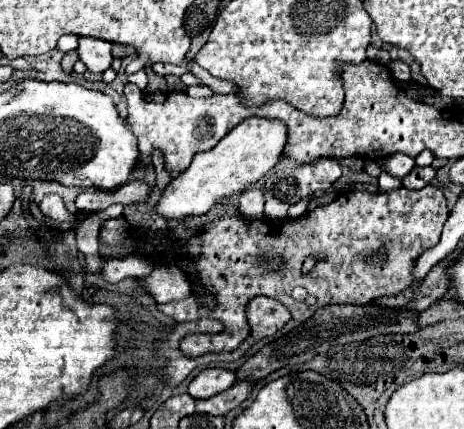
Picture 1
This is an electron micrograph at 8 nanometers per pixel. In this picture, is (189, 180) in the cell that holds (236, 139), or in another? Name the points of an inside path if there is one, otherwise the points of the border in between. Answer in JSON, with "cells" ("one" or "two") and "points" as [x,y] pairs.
{"cells":"one","points":[[207,175]]}

